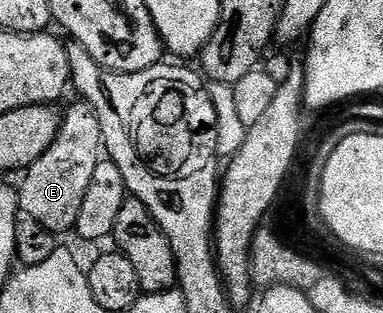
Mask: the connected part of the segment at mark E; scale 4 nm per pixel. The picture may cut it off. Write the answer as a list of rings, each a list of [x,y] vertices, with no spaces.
[[[75,103],[63,113],[56,140],[47,152],[25,171],[22,186],[19,185],[18,188],[19,209],[30,211],[42,226],[56,236],[74,230],[88,185],[91,184],[92,173],[102,158],[99,118],[90,105]]]

